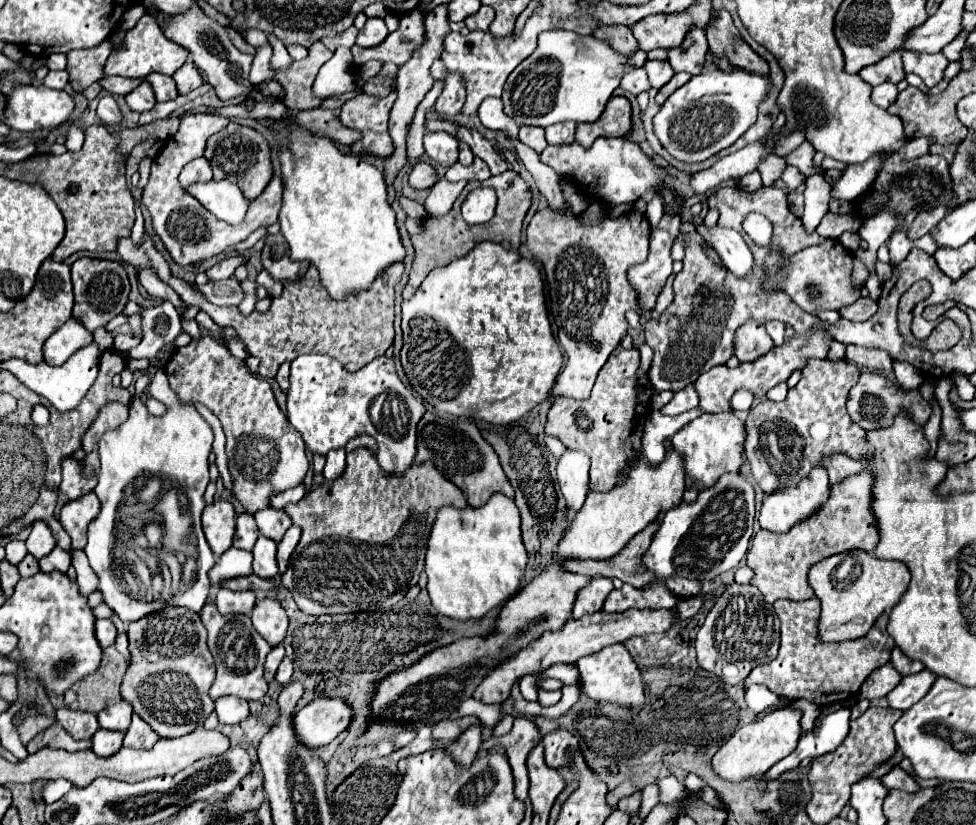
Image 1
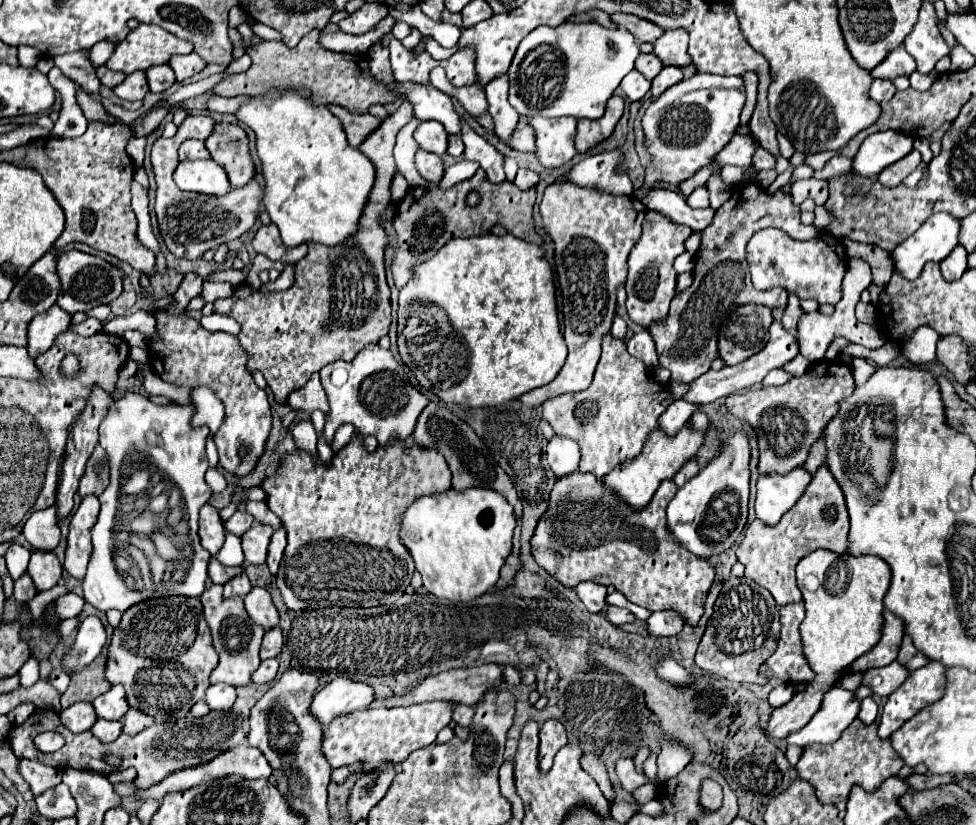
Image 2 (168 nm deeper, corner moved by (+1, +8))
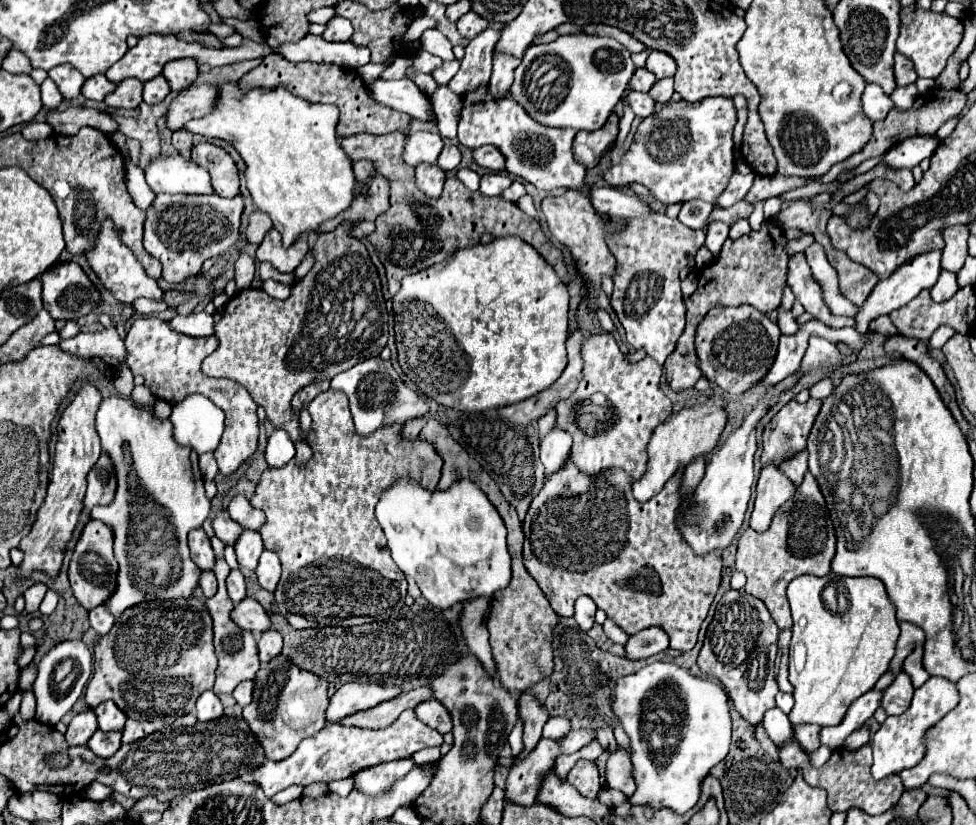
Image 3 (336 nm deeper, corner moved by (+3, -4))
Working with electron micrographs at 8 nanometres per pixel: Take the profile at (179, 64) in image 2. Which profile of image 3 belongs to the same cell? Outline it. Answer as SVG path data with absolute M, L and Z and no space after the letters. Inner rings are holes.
M193 58L171 60L163 68L163 76L167 78L173 92L181 92L183 88L189 88L189 84L193 84L195 78L199 76L197 60L193 60Z

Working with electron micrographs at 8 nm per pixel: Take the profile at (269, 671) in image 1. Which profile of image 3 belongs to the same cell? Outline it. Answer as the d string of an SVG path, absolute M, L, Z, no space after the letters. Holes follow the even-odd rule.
M265 630L257 642L259 646L259 660L261 664L267 664L271 658L275 658L281 652L283 638L277 630Z

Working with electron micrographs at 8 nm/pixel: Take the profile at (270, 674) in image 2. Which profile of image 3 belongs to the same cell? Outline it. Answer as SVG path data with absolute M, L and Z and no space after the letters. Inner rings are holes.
M243 682L233 690L233 698L239 706L247 706L251 700L251 692L253 692L253 682Z

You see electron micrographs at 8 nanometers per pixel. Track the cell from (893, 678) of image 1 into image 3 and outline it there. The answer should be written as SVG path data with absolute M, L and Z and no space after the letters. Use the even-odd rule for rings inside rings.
M899 672L897 678L895 678L895 682L885 690L881 708L883 708L889 716L899 716L899 714L903 714L903 712L909 708L909 704L911 704L913 690L915 690L915 688L911 686L909 674Z

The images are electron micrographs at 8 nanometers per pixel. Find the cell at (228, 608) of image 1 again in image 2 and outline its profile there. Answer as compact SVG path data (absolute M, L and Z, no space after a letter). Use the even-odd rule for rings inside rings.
M247 574L243 576L235 576L235 580L229 580L227 584L223 584L223 596L225 598L233 598L233 596L245 596L251 592L251 582L247 578Z

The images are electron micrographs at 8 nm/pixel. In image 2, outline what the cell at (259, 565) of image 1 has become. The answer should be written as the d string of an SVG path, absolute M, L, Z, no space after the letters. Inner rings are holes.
M253 522L249 532L245 532L241 536L247 564L263 564L267 560L267 548L269 548L271 534L273 534L271 526L263 526L259 522Z

